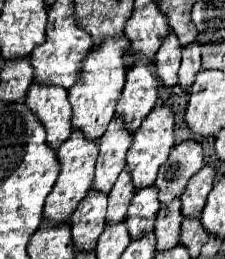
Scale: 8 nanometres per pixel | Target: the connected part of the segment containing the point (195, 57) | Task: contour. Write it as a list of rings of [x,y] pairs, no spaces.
[[[195,40],[189,46],[185,46],[179,68],[179,86],[183,86],[183,90],[191,88],[197,70],[201,70],[201,44]]]

